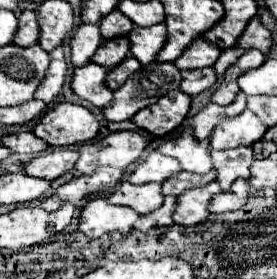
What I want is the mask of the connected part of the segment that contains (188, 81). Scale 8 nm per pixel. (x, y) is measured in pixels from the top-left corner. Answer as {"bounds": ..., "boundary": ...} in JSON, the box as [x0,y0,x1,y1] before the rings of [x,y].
{"bounds":[180,67,216,95],"boundary":[[[214,67],[182,71],[182,85],[180,85],[180,89],[184,93],[188,93],[188,95],[198,95],[198,93],[210,89],[214,83],[216,83]]]}

